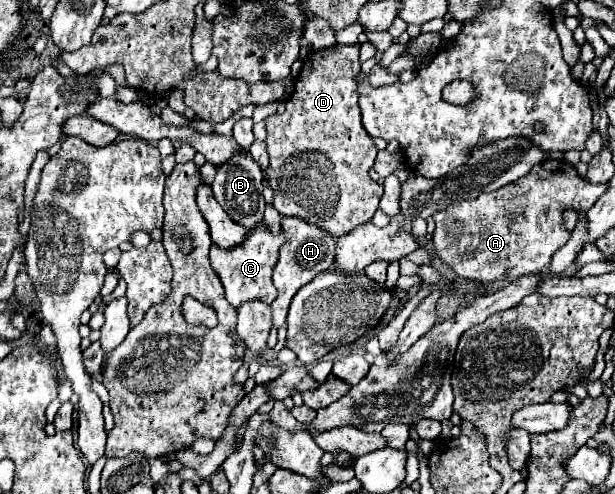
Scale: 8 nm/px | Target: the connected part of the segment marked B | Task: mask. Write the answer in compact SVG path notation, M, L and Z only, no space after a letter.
M239 151L237 155L233 155L233 159L229 159L227 163L217 167L217 175L213 179L213 195L219 201L219 205L225 209L225 213L239 225L243 227L253 227L263 219L263 209L265 209L265 201L263 201L263 185L261 185L263 173L259 169L259 165L253 161L253 157L245 151Z

